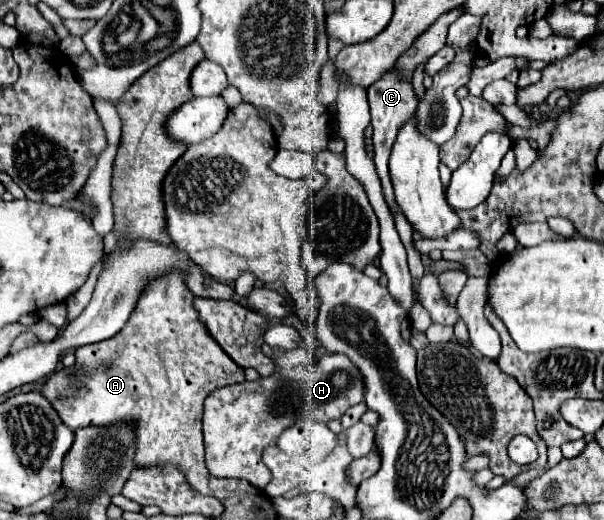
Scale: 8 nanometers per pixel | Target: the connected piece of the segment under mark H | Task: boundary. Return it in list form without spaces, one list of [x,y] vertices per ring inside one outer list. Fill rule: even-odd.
[[[325,354],[317,368],[277,370],[269,378],[217,388],[205,400],[203,442],[205,462],[217,478],[241,478],[265,490],[271,480],[269,468],[261,460],[265,446],[273,446],[279,434],[293,426],[303,412],[313,412],[321,422],[341,418],[349,406],[363,402],[363,376],[345,354]]]

